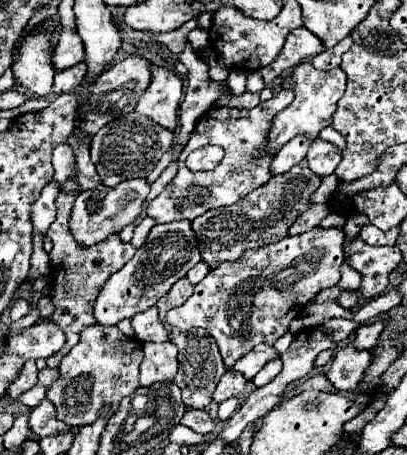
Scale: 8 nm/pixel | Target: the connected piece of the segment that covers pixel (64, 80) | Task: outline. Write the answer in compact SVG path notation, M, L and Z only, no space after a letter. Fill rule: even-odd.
M80 62L68 70L62 70L54 78L54 94L66 94L76 90L86 76L86 62Z

